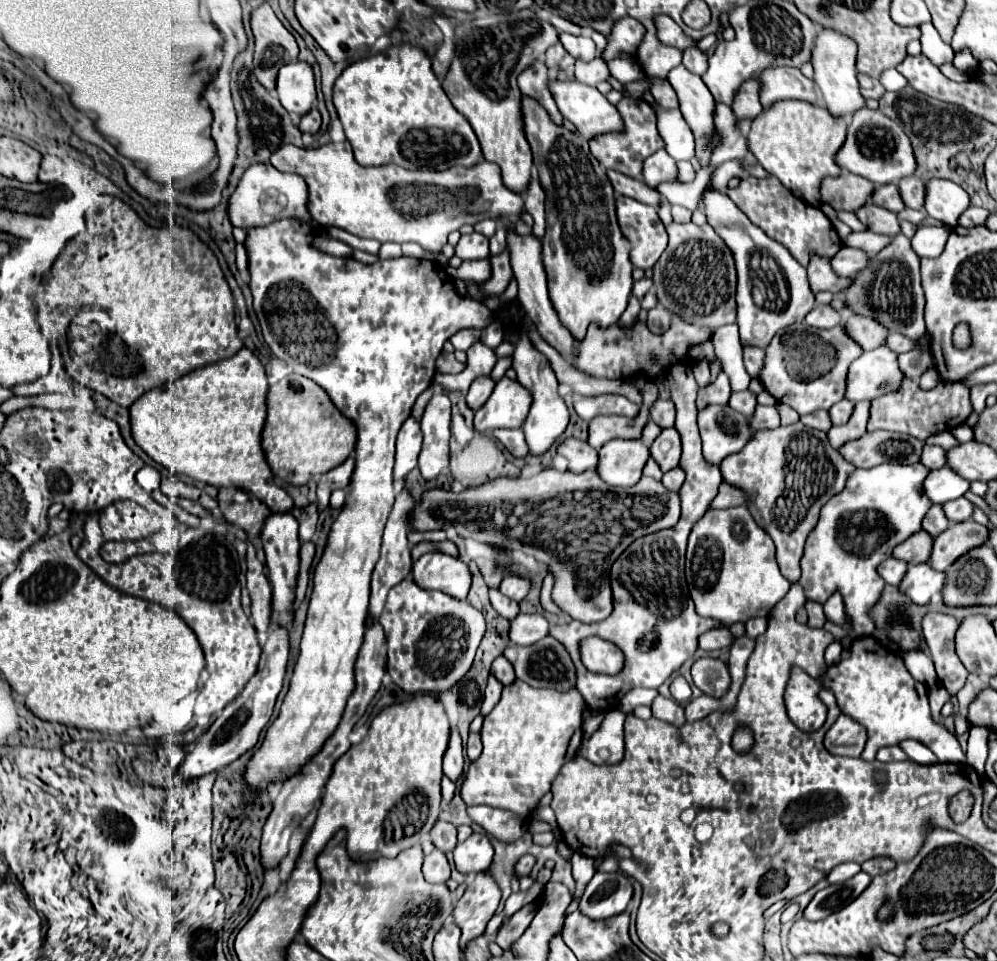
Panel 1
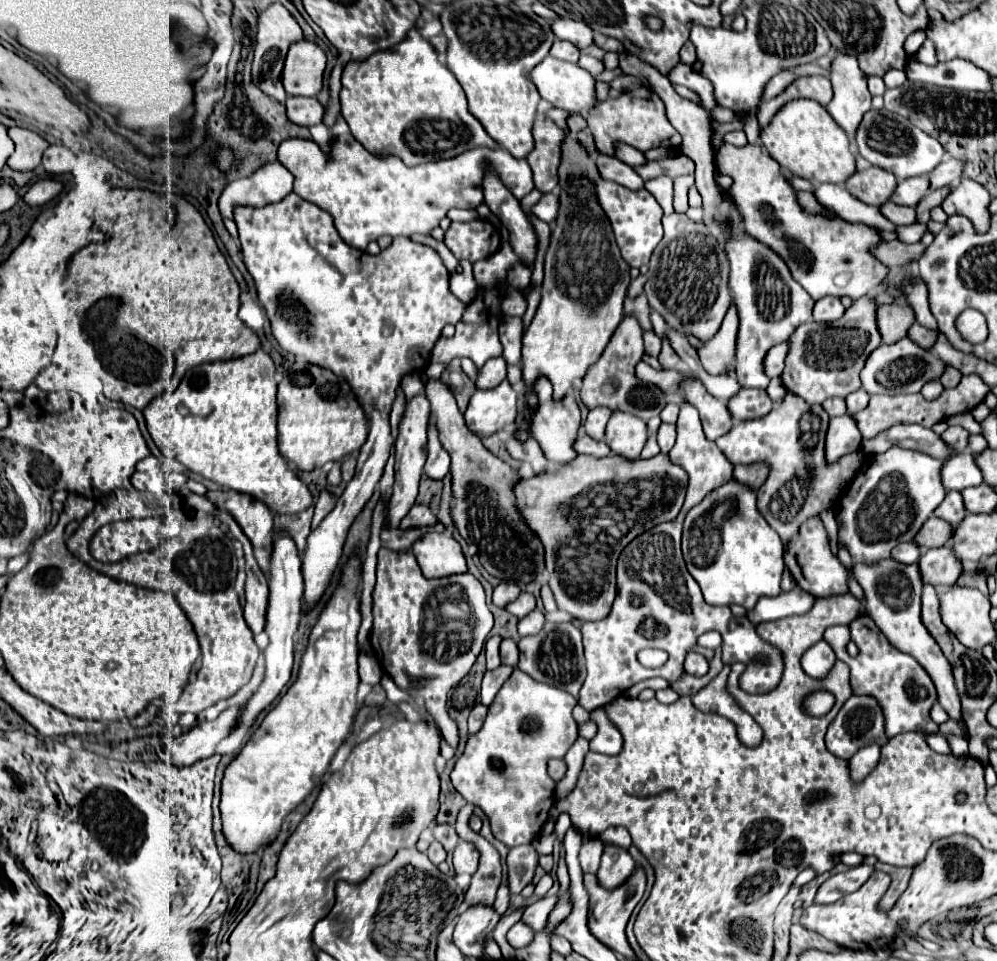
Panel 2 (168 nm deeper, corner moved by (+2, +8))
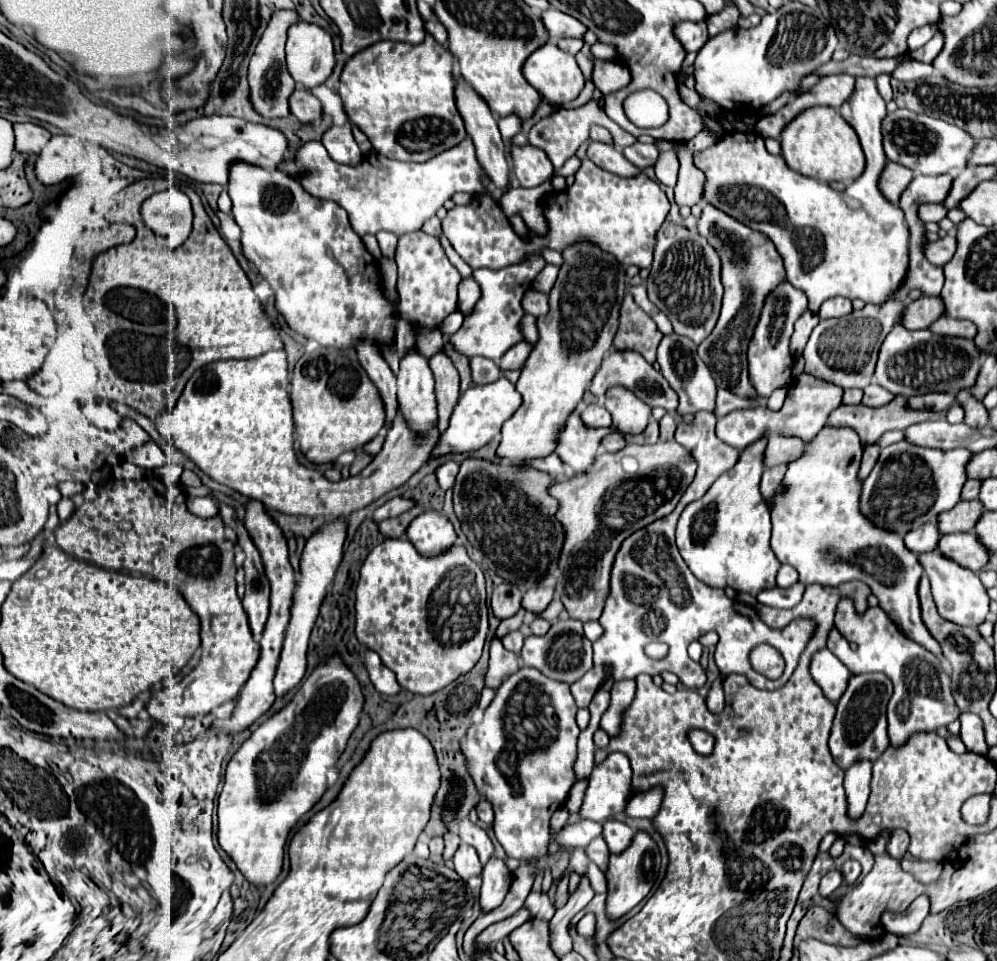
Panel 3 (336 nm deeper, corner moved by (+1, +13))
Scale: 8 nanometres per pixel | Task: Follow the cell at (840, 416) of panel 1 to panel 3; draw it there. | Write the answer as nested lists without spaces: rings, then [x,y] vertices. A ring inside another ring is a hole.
[[[872,382],[868,388],[866,388],[866,398],[862,398],[862,404],[874,408],[874,406],[884,406],[888,402],[892,402],[896,398],[896,394],[888,392],[886,388],[878,386],[876,382]]]

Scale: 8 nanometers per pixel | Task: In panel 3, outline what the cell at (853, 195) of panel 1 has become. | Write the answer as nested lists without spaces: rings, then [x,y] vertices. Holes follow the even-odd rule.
[[[888,162],[886,164],[886,170],[882,172],[882,194],[886,194],[886,198],[890,198],[890,202],[896,202],[900,200],[902,192],[910,186],[914,178],[914,172],[902,164],[896,164],[896,162]]]

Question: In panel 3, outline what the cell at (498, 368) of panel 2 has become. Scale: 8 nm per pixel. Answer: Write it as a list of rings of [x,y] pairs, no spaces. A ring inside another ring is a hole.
[[[518,342],[518,346],[512,346],[500,362],[502,370],[520,370],[524,366],[524,362],[528,360],[530,352],[532,352],[532,344],[530,342]]]

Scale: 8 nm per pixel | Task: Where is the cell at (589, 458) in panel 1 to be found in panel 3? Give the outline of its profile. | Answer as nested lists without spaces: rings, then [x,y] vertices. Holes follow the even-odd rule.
[[[610,434],[610,438],[606,438],[606,442],[602,442],[602,448],[608,452],[618,452],[626,446],[626,440],[622,434]]]

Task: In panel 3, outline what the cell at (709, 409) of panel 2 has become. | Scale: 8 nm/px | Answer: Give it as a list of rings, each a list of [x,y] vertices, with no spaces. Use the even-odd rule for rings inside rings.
[[[678,334],[664,336],[660,346],[658,346],[658,364],[660,364],[662,376],[678,392],[679,405],[676,410],[678,415],[696,414],[700,410],[710,410],[710,412],[714,410],[717,385],[712,374],[710,374],[710,370],[708,370],[708,366],[698,358],[696,344],[690,338],[678,336]]]

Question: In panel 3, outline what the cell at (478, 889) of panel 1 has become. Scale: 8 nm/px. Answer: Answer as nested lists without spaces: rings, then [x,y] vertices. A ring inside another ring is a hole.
[[[464,818],[458,824],[458,834],[466,844],[470,844],[478,852],[482,864],[486,864],[490,860],[490,856],[494,854],[494,846],[482,828],[470,822],[468,818]]]

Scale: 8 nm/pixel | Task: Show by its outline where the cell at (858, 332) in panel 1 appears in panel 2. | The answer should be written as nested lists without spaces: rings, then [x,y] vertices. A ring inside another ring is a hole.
[[[879,305],[877,307],[877,329],[883,343],[895,343],[907,335],[909,325],[915,321],[911,307],[901,305]]]

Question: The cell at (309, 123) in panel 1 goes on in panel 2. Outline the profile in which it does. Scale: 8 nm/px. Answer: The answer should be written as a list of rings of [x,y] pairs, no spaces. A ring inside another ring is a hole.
[[[287,97],[285,107],[287,107],[287,117],[295,125],[305,125],[305,127],[321,123],[323,121],[323,115],[325,115],[323,105],[315,97],[309,97],[309,99]]]

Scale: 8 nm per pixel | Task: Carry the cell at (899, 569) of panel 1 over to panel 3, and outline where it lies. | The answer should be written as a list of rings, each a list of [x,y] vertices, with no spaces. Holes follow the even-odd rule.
[[[926,522],[924,526],[910,530],[910,534],[904,536],[906,548],[912,552],[922,552],[922,550],[934,550],[938,546],[940,532],[936,522]]]

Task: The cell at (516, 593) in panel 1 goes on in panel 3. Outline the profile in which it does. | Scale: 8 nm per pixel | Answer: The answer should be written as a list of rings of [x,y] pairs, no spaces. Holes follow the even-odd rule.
[[[500,584],[492,592],[492,614],[498,620],[510,618],[520,610],[520,600],[522,600],[522,594],[516,586]]]

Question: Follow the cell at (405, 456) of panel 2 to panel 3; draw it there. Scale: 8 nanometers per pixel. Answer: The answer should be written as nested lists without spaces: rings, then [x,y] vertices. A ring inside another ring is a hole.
[[[416,346],[400,360],[398,404],[406,410],[406,418],[410,418],[410,426],[414,426],[414,430],[430,430],[438,420],[434,376],[428,366],[428,358],[424,358]]]

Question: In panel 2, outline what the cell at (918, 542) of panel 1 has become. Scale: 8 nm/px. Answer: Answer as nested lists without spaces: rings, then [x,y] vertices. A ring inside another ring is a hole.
[[[929,517],[913,541],[919,549],[927,551],[927,549],[943,547],[951,539],[951,535],[953,535],[953,527],[949,523],[943,523],[943,519],[937,517]]]

